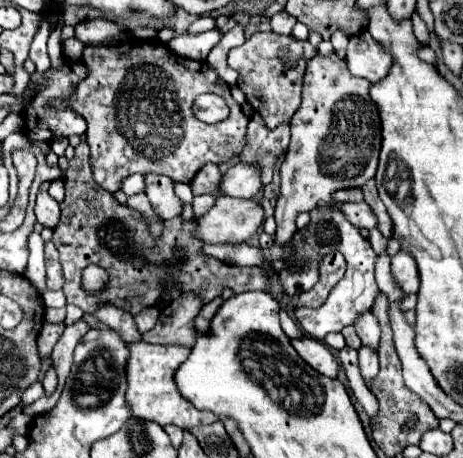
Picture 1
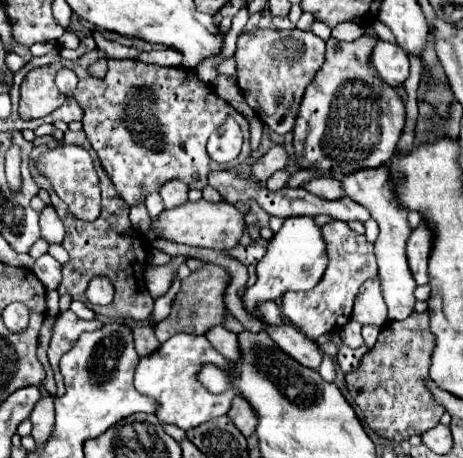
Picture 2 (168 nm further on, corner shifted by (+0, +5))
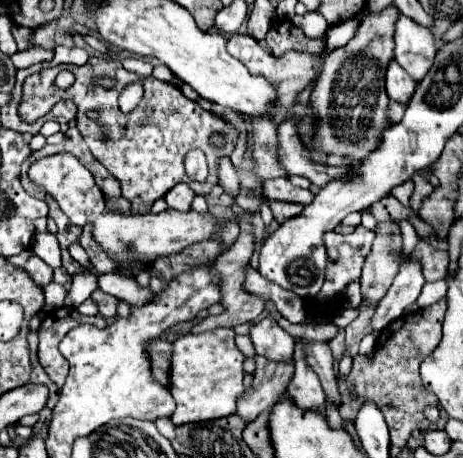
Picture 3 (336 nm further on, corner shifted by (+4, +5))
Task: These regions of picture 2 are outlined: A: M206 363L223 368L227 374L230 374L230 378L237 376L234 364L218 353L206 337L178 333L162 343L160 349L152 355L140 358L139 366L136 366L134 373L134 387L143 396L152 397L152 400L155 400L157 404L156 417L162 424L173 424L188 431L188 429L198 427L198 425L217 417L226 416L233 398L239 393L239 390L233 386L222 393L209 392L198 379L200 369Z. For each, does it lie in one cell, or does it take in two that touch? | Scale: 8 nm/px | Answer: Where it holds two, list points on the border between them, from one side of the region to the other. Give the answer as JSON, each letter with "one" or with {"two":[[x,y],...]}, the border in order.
{"A":"one"}

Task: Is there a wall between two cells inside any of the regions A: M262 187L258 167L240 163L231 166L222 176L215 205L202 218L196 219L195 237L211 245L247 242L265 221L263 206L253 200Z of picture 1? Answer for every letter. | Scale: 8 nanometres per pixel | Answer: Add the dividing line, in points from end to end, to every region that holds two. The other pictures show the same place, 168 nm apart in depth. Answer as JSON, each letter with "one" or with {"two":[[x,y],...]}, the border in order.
{"A":{"two":[[219,193],[236,197],[252,199]]}}

